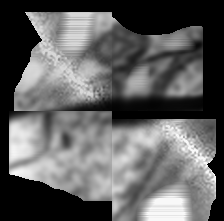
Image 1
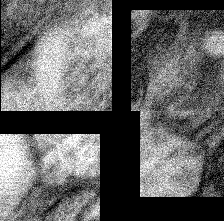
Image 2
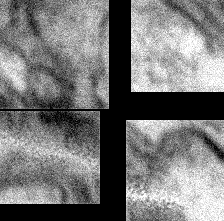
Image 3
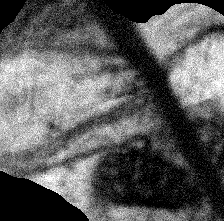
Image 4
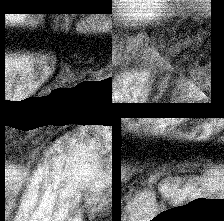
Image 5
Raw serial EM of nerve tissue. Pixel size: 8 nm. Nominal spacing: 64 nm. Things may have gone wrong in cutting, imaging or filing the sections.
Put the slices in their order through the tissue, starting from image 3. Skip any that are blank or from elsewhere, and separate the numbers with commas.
3, 2, 1, 5, 4

